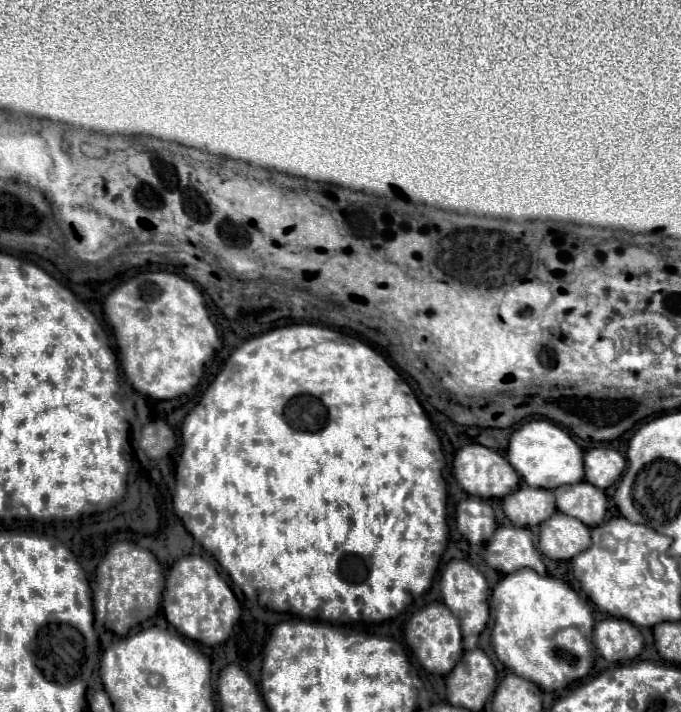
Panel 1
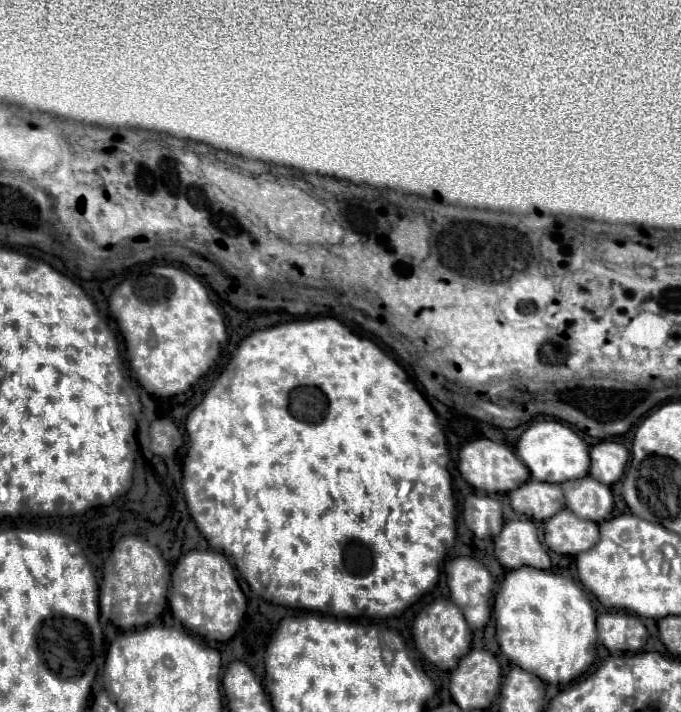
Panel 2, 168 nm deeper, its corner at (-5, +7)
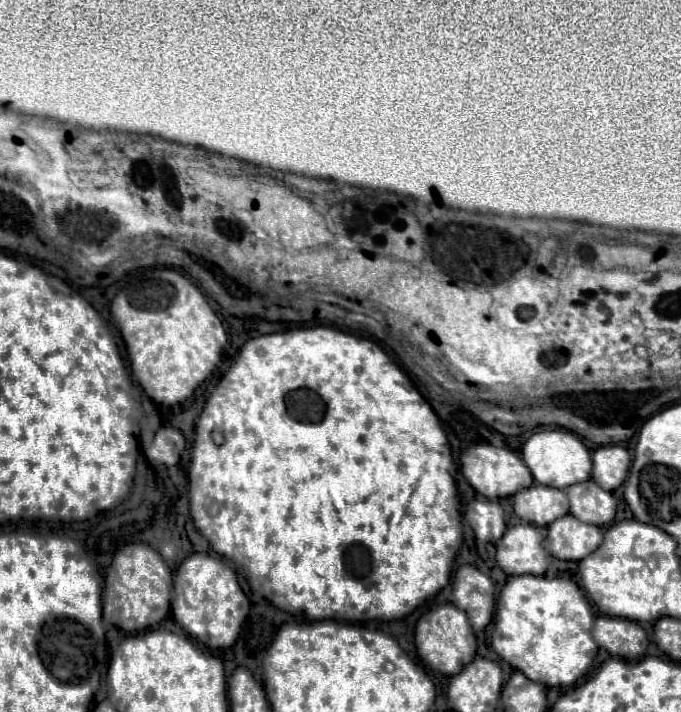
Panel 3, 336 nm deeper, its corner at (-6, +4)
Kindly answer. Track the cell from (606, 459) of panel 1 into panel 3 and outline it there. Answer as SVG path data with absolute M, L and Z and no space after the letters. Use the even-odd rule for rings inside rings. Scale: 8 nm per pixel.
M618 445L598 447L592 455L592 461L594 461L592 481L600 483L604 491L614 491L624 483L630 467L630 453L624 447Z

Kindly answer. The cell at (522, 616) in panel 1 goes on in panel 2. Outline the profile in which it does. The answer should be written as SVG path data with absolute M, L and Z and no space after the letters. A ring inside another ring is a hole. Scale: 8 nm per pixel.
M529 566L511 570L495 594L493 616L503 656L547 684L569 684L593 664L589 646L597 638L597 614L581 584L571 578Z

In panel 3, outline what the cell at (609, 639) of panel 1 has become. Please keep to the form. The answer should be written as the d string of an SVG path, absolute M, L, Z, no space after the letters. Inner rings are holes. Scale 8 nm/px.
M598 617L592 627L592 637L612 657L628 661L642 657L648 647L646 631L636 621L618 617Z

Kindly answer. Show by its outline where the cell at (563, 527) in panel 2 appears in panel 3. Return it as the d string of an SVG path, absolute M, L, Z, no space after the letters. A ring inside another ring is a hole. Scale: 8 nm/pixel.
M564 515L548 525L548 551L564 561L580 561L602 543L602 531L596 525Z

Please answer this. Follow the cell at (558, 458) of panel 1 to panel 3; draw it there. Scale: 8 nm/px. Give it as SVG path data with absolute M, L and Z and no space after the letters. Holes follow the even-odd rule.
M544 429L534 433L522 447L522 459L530 467L534 481L540 485L566 489L572 483L588 481L592 473L592 459L586 445L574 433L564 429Z

